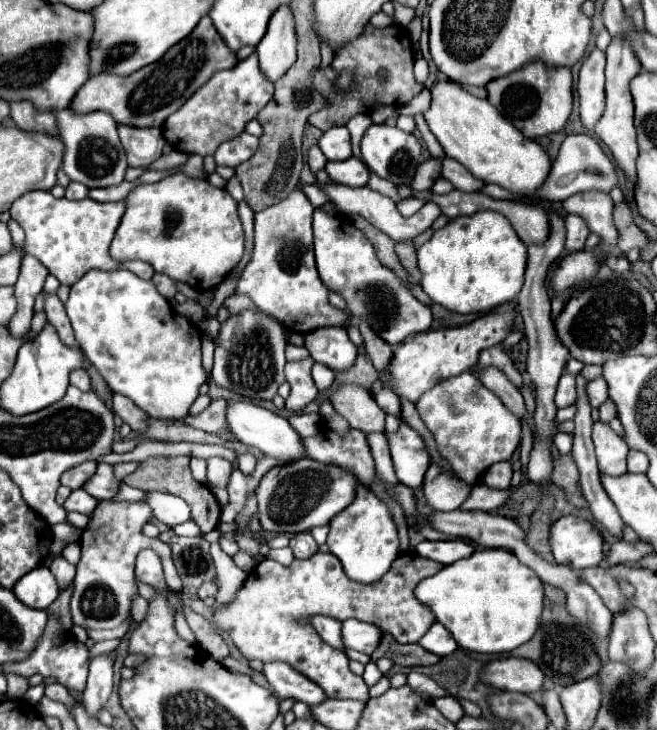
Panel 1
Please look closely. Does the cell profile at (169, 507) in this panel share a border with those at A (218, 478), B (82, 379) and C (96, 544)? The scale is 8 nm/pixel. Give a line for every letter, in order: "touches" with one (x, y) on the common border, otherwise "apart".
A: apart
B: apart
C: touches (150, 508)

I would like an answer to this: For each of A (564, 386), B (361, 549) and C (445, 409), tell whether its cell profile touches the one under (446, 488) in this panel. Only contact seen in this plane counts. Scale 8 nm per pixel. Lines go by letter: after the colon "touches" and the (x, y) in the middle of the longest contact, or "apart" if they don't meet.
A: apart
B: apart
C: touches (460, 477)

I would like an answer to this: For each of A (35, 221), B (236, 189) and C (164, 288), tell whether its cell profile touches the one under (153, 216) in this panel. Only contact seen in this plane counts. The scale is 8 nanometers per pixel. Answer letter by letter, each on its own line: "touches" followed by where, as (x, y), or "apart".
A: touches (130, 259)
B: touches (231, 195)
C: touches (166, 275)

